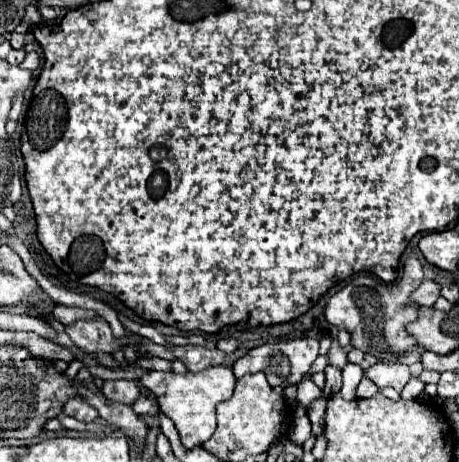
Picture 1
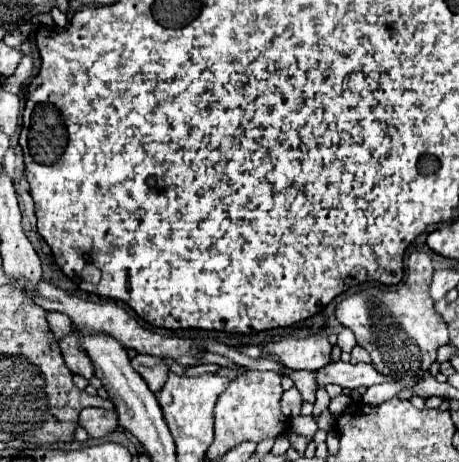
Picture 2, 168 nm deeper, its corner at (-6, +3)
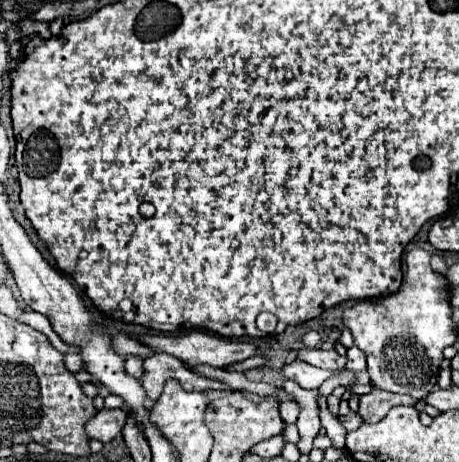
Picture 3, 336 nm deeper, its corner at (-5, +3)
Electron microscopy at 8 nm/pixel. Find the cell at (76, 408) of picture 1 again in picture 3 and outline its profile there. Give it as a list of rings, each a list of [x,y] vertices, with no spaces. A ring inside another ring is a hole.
[[[101,409],[87,421],[85,431],[91,439],[109,443],[117,433],[121,433],[125,421],[127,413],[123,409]]]

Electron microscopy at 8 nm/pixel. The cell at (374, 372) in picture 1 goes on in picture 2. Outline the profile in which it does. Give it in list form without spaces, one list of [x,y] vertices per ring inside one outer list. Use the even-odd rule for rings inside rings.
[[[332,361],[326,367],[322,367],[320,371],[316,371],[316,383],[320,387],[336,383],[342,389],[354,391],[360,385],[372,387],[372,385],[384,383],[384,381],[392,381],[392,379],[378,373],[370,363],[352,365],[352,363],[346,363],[346,361]]]

